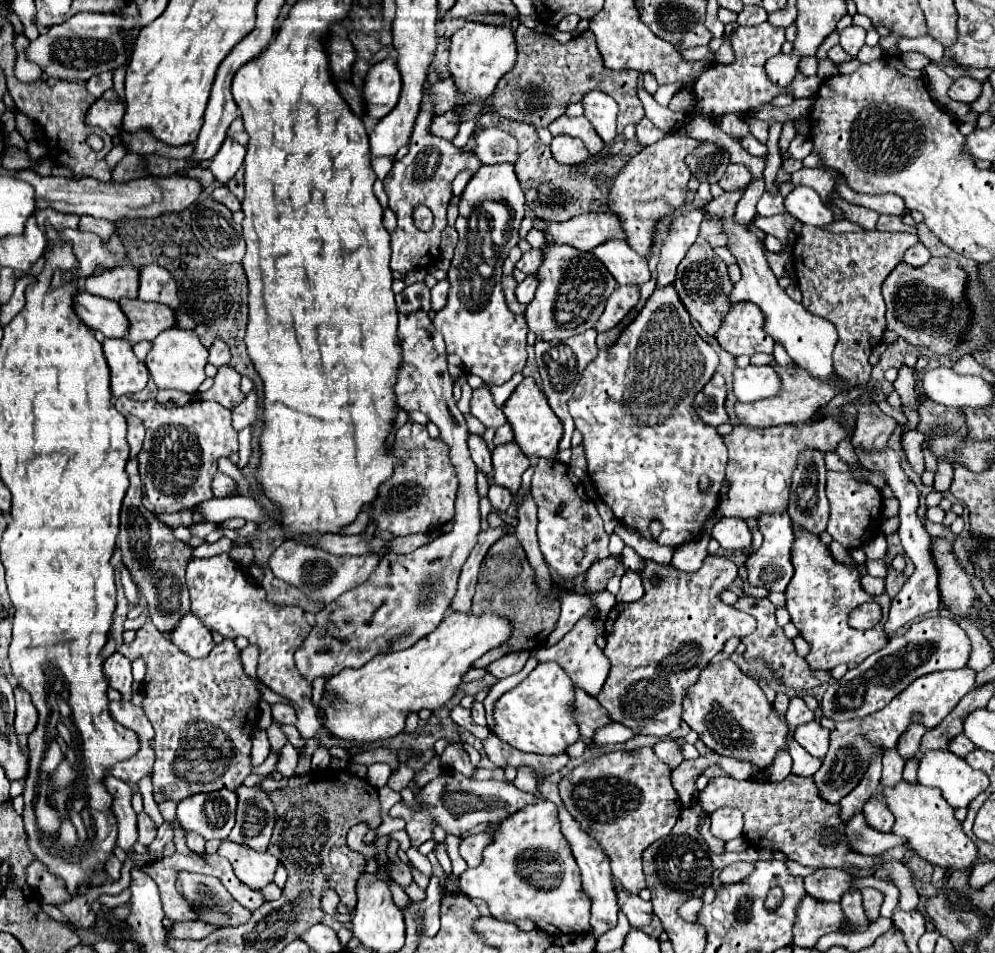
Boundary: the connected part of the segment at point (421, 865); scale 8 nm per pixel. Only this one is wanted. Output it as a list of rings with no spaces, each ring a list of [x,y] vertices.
[[[411,846],[407,850],[406,855],[408,856],[410,864],[413,868],[416,868],[425,875],[432,877],[433,875],[432,865],[426,856],[418,852],[418,848]]]

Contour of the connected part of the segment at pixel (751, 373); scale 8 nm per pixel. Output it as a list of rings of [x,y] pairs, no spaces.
[[[771,366],[737,368],[733,374],[733,392],[739,402],[757,402],[779,394],[779,374]]]

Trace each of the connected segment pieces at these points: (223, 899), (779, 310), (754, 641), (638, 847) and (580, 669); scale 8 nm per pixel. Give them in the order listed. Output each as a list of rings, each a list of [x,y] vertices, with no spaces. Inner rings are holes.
[[[205,876],[203,884],[199,884],[199,896],[201,900],[191,906],[199,910],[197,920],[201,922],[211,922],[217,928],[225,928],[239,926],[251,918],[251,912],[245,906],[239,906],[239,902],[235,902],[235,898],[231,898],[231,894],[223,890],[223,884],[213,876]]]
[[[725,218],[721,230],[727,230],[731,234],[727,246],[733,252],[742,272],[741,279],[733,286],[733,290],[729,294],[729,302],[751,300],[753,304],[757,304],[765,318],[765,324],[763,324],[765,334],[769,334],[777,344],[781,344],[799,368],[807,370],[813,378],[821,378],[821,382],[833,384],[839,390],[847,390],[847,382],[843,382],[843,378],[839,378],[833,368],[833,348],[837,344],[837,332],[835,332],[833,324],[819,316],[811,316],[807,310],[803,310],[801,304],[793,302],[785,294],[785,290],[777,284],[775,274],[771,272],[771,268],[765,260],[763,240],[757,240],[749,232],[749,228],[735,226],[733,218]]]
[[[743,596],[739,598],[737,602],[737,610],[741,612],[747,612],[751,616],[755,616],[757,620],[757,630],[751,634],[751,636],[745,636],[741,638],[741,642],[747,646],[745,650],[745,660],[761,660],[763,664],[767,664],[771,668],[771,674],[773,678],[787,686],[787,688],[793,688],[793,690],[811,690],[819,684],[825,684],[829,682],[831,674],[825,672],[825,670],[819,670],[817,674],[809,668],[809,664],[805,662],[805,658],[801,658],[797,652],[795,652],[795,646],[793,646],[793,640],[789,640],[783,632],[783,628],[775,622],[775,606],[771,604],[769,598],[751,598],[751,596]]]
[[[639,748],[639,754],[609,752],[573,768],[561,782],[559,794],[569,814],[581,822],[581,828],[595,838],[611,858],[613,876],[623,882],[631,894],[645,888],[641,854],[655,840],[667,836],[675,826],[681,802],[671,786],[671,770],[661,762],[653,748]]]
[[[591,608],[575,626],[569,634],[563,636],[561,642],[557,642],[555,646],[549,646],[549,648],[537,648],[531,652],[531,656],[537,658],[537,662],[557,662],[559,666],[563,666],[563,670],[569,674],[569,678],[573,680],[575,686],[583,688],[585,692],[589,692],[591,696],[597,696],[601,686],[605,684],[605,678],[609,674],[609,660],[605,658],[603,650],[595,644],[595,638],[599,634],[603,634],[603,626],[597,618],[599,610],[597,608]]]

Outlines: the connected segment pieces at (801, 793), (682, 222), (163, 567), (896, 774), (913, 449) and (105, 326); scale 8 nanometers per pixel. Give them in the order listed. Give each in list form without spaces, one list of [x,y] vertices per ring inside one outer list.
[[[789,774],[785,780],[781,782],[757,782],[757,780],[733,780],[729,776],[721,776],[721,778],[713,778],[709,780],[707,788],[703,792],[699,792],[699,800],[703,804],[705,812],[715,812],[723,806],[729,808],[739,808],[743,812],[745,818],[745,828],[743,828],[743,836],[745,840],[753,846],[753,848],[769,848],[769,850],[777,850],[783,852],[787,858],[809,866],[809,868],[859,868],[859,870],[879,870],[885,868],[891,872],[891,878],[895,880],[895,886],[901,890],[901,898],[905,900],[905,904],[899,904],[903,910],[913,910],[919,904],[919,896],[917,890],[913,888],[913,882],[909,878],[909,868],[901,862],[901,860],[881,860],[879,856],[863,856],[863,854],[853,854],[851,846],[847,846],[847,824],[841,820],[839,814],[839,804],[831,806],[831,802],[823,802],[823,798],[819,798],[817,790],[815,790],[815,780],[811,776],[803,778],[803,776],[795,776]]]
[[[697,208],[693,212],[673,216],[671,234],[659,252],[659,276],[657,276],[659,288],[667,286],[675,280],[675,270],[677,270],[679,262],[683,260],[685,252],[697,240],[697,232],[699,232],[699,224],[703,220],[703,214],[705,214],[705,210]]]
[[[137,458],[127,462],[127,474],[129,474],[131,486],[125,494],[123,508],[121,508],[121,530],[117,536],[119,538],[117,546],[121,550],[123,564],[131,572],[133,582],[137,584],[137,588],[141,590],[141,594],[149,606],[151,622],[161,632],[171,632],[177,626],[179,618],[189,612],[185,566],[191,558],[193,546],[189,546],[181,540],[175,540],[173,526],[159,522],[159,518],[155,514],[151,514],[149,510],[143,508],[143,504],[141,504],[143,490],[141,490],[141,478],[139,478],[139,470],[137,470]]]
[[[891,748],[891,750],[883,750],[883,776],[881,776],[881,784],[883,786],[893,786],[901,780],[903,774],[903,758],[901,754]]]
[[[909,430],[901,436],[901,446],[905,450],[907,462],[913,466],[913,470],[921,476],[925,470],[925,462],[923,462],[923,454],[921,454],[921,442],[923,442],[923,434],[917,430]]]
[[[77,290],[73,298],[73,308],[85,326],[103,332],[105,338],[127,336],[127,318],[117,302],[93,296],[87,290]]]

